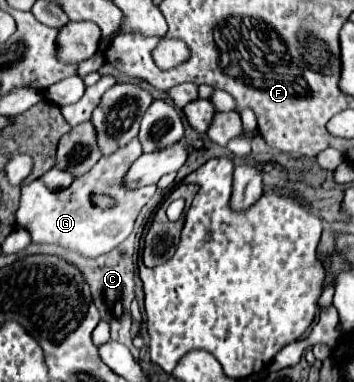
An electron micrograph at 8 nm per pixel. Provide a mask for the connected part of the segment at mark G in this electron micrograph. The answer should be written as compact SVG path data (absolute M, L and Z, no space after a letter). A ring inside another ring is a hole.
M133 138L127 146L115 150L109 156L103 156L87 174L79 176L69 188L49 190L41 180L25 184L21 188L21 206L17 210L17 226L25 228L31 234L33 242L49 242L61 244L65 248L73 248L87 258L95 258L111 252L119 246L133 230L135 218L145 202L153 196L155 184L141 188L127 188L123 184L123 176L131 168L131 162L143 154L139 138ZM105 194L115 200L111 208L101 208L95 204L95 196Z

